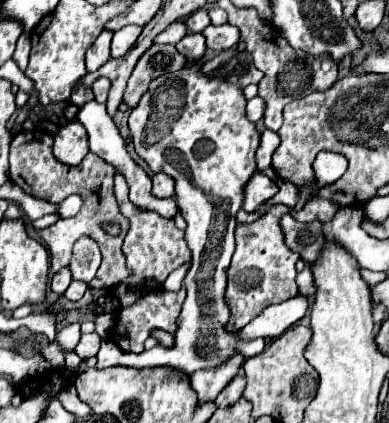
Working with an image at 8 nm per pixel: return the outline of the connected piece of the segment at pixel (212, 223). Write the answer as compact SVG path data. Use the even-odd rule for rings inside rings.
M186 63L186 67L176 73L152 79L146 95L142 95L140 103L128 117L136 155L144 159L152 171L162 171L174 179L174 197L188 223L186 241L192 251L192 263L184 279L188 295L178 319L180 327L174 335L176 345L172 349L158 345L136 355L120 351L118 345L104 335L102 347L96 355L96 369L116 365L134 369L170 365L184 373L192 373L218 367L236 351L234 343L238 339L279 337L300 321L308 309L306 297L294 297L267 307L238 333L228 333L224 329L230 317L224 301L226 267L234 253L236 213L242 207L244 187L256 173L260 133L246 117L244 91L222 79L210 79L202 75L200 69L202 63Z

